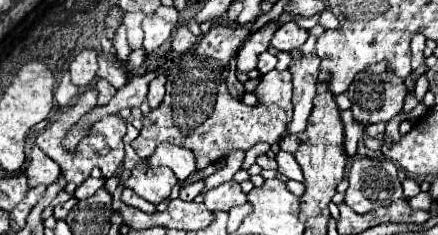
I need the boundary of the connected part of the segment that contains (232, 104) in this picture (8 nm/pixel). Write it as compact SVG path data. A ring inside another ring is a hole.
M215 25L199 43L183 53L171 67L167 75L167 93L163 103L143 117L143 129L133 141L133 149L139 157L147 157L159 143L173 143L191 149L197 159L197 167L207 167L209 163L227 157L233 151L247 151L257 143L276 143L293 115L291 105L291 73L269 71L261 75L257 85L257 105L247 107L239 99L231 97L225 85L227 63L235 55L241 41L249 37L249 27L229 27ZM253 143L253 145L249 145Z

